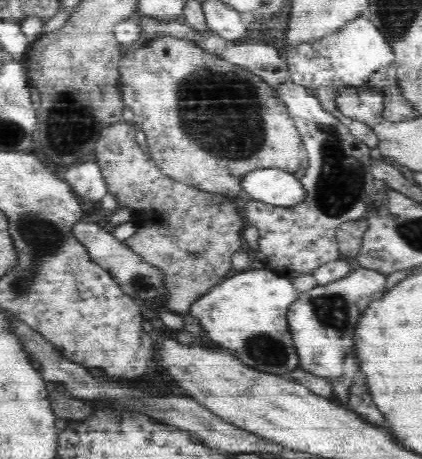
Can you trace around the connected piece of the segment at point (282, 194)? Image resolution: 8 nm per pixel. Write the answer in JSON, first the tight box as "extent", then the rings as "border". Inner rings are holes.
{"extent":[243,169,307,205],"border":[[[258,169],[243,181],[245,200],[259,200],[273,205],[299,205],[307,197],[306,187],[294,173],[285,169]]]}

